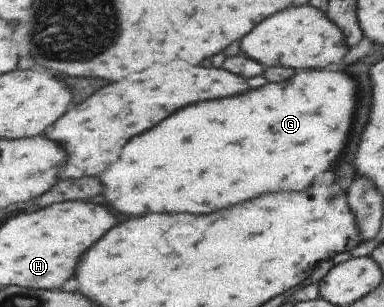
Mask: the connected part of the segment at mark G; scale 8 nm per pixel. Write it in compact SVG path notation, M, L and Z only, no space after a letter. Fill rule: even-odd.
M312 69L310 71L297 72L294 78L284 80L284 82L266 83L258 90L234 96L234 98L222 98L222 100L210 100L210 102L200 102L200 104L192 104L180 112L176 112L174 116L170 116L168 120L160 122L156 128L136 136L136 140L130 140L124 146L124 152L120 154L120 160L116 160L116 164L112 164L110 170L100 174L100 180L104 182L104 196L106 202L120 212L122 216L146 216L152 212L158 214L178 214L178 212L190 212L190 214L212 214L218 210L224 210L228 206L236 206L240 202L248 202L252 198L258 198L262 194L270 194L270 192L292 192L292 190L304 190L312 184L312 180L326 172L328 168L332 168L332 164L338 160L340 152L346 146L348 140L348 132L352 126L352 118L354 118L354 108L356 108L356 82L354 78L350 78L346 69L340 72L326 71L320 69Z

